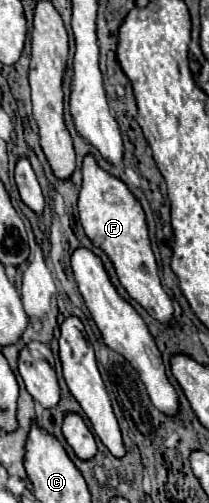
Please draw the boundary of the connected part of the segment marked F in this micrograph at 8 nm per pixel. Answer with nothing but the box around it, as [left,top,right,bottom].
[78,153,174,323]

